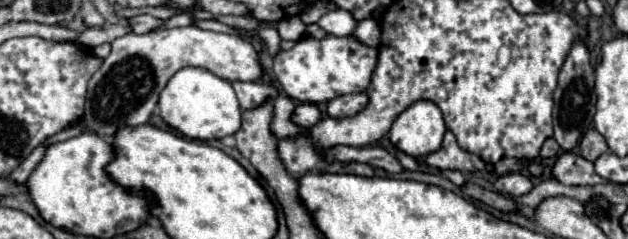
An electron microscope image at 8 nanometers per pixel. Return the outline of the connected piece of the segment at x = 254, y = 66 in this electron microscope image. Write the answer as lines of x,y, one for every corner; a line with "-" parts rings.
192,25
156,29
146,35
128,33
112,43
110,55
90,79
82,121
104,139
112,137
124,125
134,127
148,123
154,107
158,105
160,91
166,87
170,77
184,67
210,69
226,81
260,81
264,73
258,51
238,35
204,31

